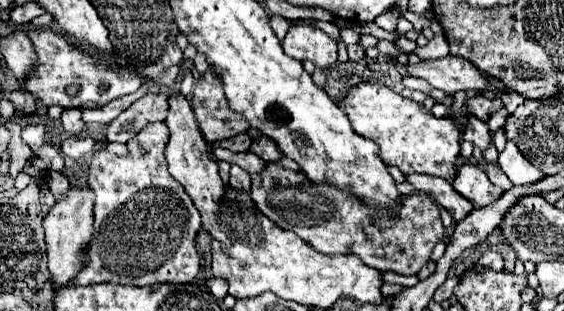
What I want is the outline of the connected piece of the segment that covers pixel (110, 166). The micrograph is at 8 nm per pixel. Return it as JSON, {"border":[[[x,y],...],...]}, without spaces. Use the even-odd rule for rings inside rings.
{"border":[[[148,124],[134,140],[128,140],[128,156],[120,158],[110,152],[96,152],[88,172],[88,186],[96,194],[94,202],[94,238],[86,248],[86,262],[70,282],[74,286],[88,286],[98,282],[130,284],[130,286],[154,286],[162,282],[186,284],[192,282],[200,272],[200,256],[194,246],[196,232],[200,230],[200,212],[194,208],[190,196],[186,202],[184,188],[168,174],[164,158],[166,146],[166,124]]]}

